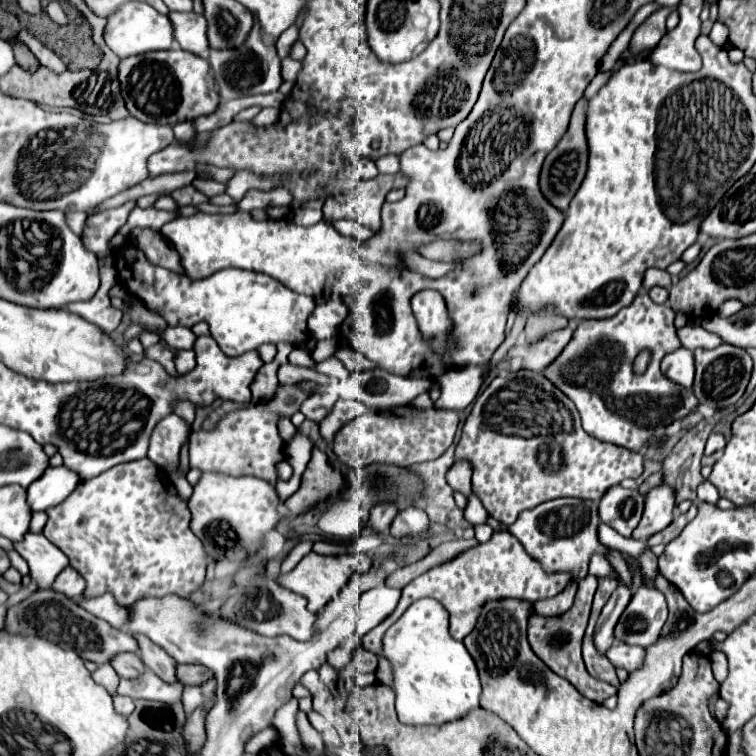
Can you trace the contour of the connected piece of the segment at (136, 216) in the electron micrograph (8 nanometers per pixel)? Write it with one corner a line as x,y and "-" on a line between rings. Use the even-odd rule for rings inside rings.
134,207
134,211
130,213
128,217
128,225
126,229
132,229
132,227
150,227
154,231
160,231
160,227
168,221
174,219
174,213
172,211
156,211
154,207
148,207
148,209
140,209
140,207

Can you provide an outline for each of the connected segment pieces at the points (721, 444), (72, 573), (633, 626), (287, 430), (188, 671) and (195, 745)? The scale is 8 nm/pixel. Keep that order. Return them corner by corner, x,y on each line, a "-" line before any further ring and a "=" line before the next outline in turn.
712,433
710,437
708,437
708,443
706,443
706,455
714,455
714,453
720,453
722,449
726,447
726,439
724,439
724,435
718,435
718,433
=
66,567
66,569
56,577
56,581
54,581
54,585
52,585
52,589
56,589
58,593
64,593
64,595
70,597
70,599
82,595
82,593
84,593
84,587
86,587
86,583
84,583
82,575
80,575
76,569
72,569
72,567
=
642,585
634,595
630,605
624,609
614,637
620,643
650,647
660,639
660,631
668,617
668,605
664,595
656,587
=
280,417
280,421
278,421
278,429
280,429
280,437
288,443
290,439
292,439
292,435
294,435
294,431
296,431
296,427
292,425
292,421
290,421
290,417
=
178,665
176,677
184,685
200,685
200,683
206,683
208,679
212,679
214,675
208,667
202,667
202,665
=
194,711
188,717
188,721
184,725
184,739
186,739
192,753
198,753
200,747
204,745
206,731
204,731
204,713
202,711

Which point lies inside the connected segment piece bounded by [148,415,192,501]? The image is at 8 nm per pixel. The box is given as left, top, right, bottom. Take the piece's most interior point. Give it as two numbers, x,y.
167,438

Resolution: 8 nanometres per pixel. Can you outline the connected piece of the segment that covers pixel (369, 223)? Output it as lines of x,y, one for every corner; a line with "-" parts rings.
404,173
394,175
378,175
370,181
362,181
356,189
330,195
324,201
324,219
338,221
338,219
354,219
360,225
370,227
372,231
380,229
380,207
384,197
392,189
404,189
408,185
408,177

